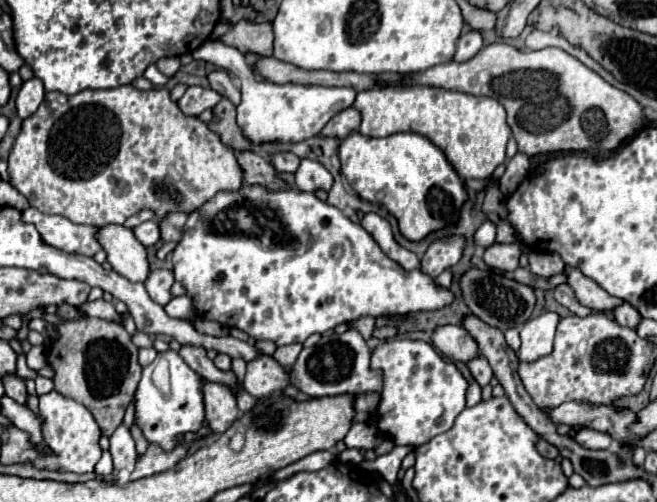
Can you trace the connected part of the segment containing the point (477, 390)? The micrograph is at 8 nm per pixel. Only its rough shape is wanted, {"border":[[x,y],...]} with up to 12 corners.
{"border":[[471,382],[466,394],[466,406],[482,399],[482,388]]}

